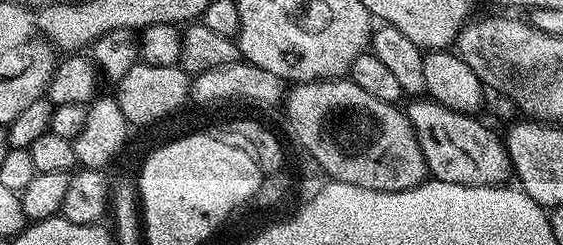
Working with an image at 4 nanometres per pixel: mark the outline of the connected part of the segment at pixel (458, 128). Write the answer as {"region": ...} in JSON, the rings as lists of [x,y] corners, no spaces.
{"region":[[[417,96],[412,99],[413,102],[410,106],[406,105],[404,107],[404,111],[406,116],[409,118],[409,122],[413,125],[413,131],[415,132],[415,136],[419,140],[419,148],[423,152],[423,156],[425,157],[425,168],[426,171],[436,181],[438,182],[446,182],[447,184],[467,184],[468,186],[499,186],[505,183],[508,183],[511,178],[511,167],[509,165],[509,153],[505,150],[505,143],[499,137],[497,138],[497,134],[493,130],[488,130],[487,127],[484,126],[483,123],[480,122],[480,117],[471,115],[471,114],[460,114],[459,112],[455,112],[451,108],[447,108],[443,104],[439,104],[438,102],[433,101],[432,98],[428,96]]]}

